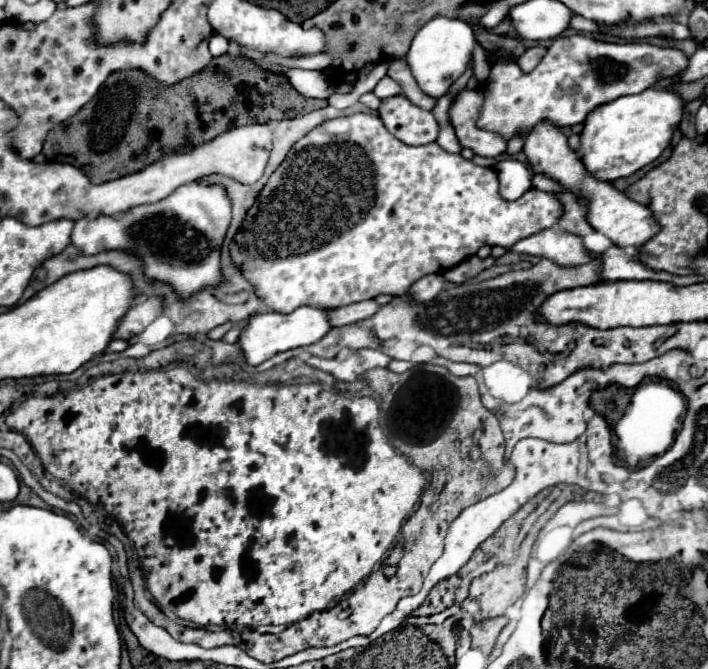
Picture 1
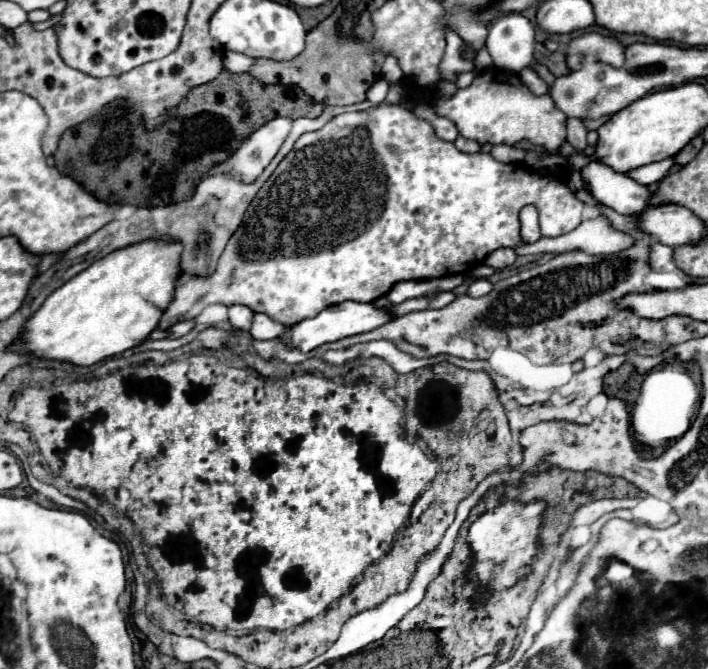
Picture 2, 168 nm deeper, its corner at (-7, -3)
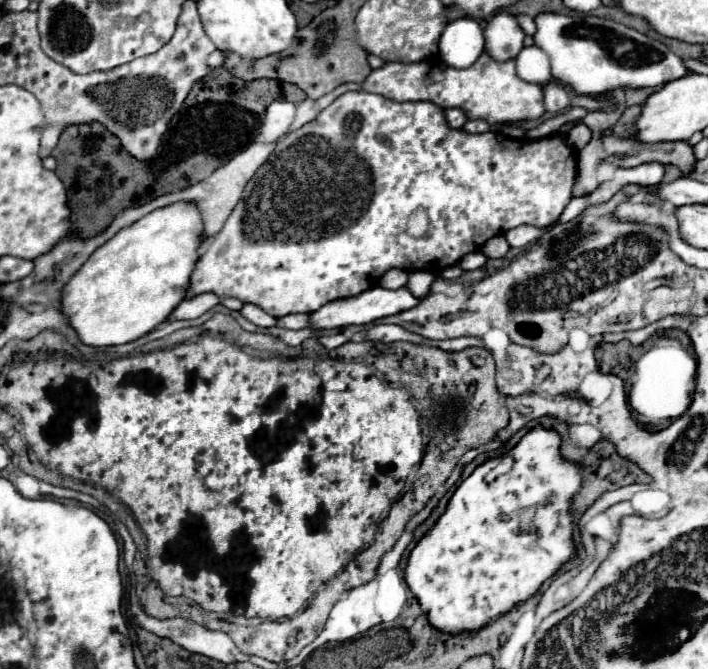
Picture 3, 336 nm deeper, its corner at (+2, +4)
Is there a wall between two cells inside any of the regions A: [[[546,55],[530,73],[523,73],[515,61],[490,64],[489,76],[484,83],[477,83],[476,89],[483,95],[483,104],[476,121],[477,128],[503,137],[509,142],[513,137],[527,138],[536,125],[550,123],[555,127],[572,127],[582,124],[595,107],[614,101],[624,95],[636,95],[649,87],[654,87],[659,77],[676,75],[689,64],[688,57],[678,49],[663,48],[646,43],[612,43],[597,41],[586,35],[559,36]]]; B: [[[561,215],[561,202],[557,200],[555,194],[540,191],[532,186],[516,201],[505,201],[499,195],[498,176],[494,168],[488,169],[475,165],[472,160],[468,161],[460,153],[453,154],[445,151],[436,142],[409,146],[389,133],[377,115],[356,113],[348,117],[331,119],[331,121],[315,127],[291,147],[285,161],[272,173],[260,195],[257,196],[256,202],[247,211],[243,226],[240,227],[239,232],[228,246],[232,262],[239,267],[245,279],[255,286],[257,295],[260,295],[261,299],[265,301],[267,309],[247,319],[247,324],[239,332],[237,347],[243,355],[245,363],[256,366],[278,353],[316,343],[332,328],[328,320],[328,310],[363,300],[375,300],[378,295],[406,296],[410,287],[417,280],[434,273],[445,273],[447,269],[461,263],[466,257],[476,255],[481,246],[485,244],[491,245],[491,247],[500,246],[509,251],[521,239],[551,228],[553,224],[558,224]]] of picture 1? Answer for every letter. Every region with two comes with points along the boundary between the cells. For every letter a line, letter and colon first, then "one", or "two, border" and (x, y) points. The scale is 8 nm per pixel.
A: one
B: two, border (267, 310), (272, 309), (285, 313), (304, 305), (316, 306), (327, 310)

